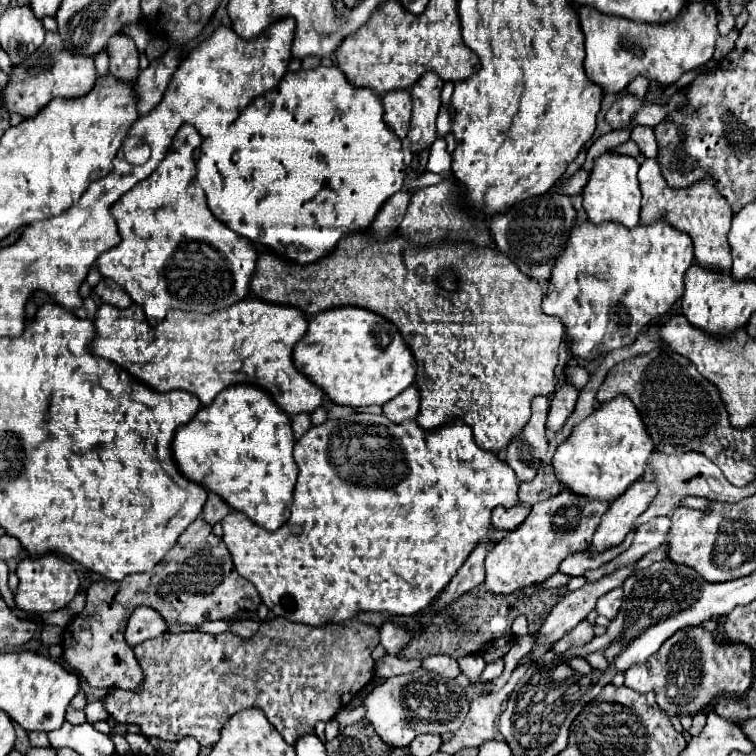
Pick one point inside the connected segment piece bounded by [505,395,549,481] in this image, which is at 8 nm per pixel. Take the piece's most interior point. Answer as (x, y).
(524, 454)

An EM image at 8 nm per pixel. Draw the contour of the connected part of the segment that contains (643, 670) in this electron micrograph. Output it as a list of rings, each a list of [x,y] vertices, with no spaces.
[[[703,627],[681,629],[663,643],[663,649],[647,661],[647,665],[635,665],[625,673],[625,685],[647,693],[655,689],[659,705],[669,715],[695,715],[713,703],[719,695],[737,697],[743,695],[753,679],[753,657],[749,647],[739,643],[717,645],[713,635]]]

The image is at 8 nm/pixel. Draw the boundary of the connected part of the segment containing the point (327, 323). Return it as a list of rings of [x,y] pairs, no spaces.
[[[335,307],[327,309],[315,317],[309,317],[309,329],[305,337],[295,345],[295,365],[305,373],[315,385],[325,389],[325,395],[337,405],[367,407],[385,405],[399,393],[403,393],[415,381],[415,357],[401,337],[399,329],[385,317],[361,307]]]

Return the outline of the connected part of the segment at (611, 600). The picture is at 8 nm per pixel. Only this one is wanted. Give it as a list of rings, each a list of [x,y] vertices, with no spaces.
[[[617,587],[617,589],[605,593],[603,597],[597,599],[597,607],[595,607],[595,611],[597,611],[599,615],[605,615],[607,619],[613,619],[613,617],[619,613],[621,597],[623,597],[623,589],[621,589],[621,587]]]

